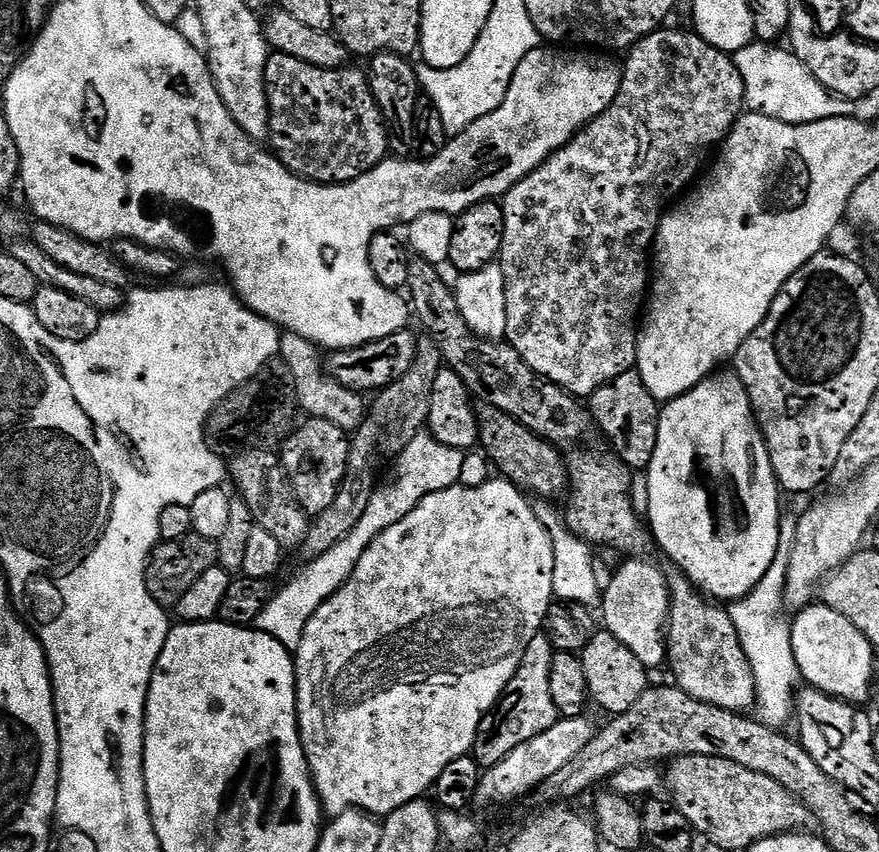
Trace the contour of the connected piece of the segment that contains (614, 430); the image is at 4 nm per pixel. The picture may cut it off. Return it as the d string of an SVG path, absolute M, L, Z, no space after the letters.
M635 374L617 376L611 384L604 384L596 389L590 397L590 403L592 416L596 419L597 426L604 431L605 438L612 443L611 451L620 463L629 469L647 469L654 443L654 420L651 415L648 417L650 400L640 384L640 377Z

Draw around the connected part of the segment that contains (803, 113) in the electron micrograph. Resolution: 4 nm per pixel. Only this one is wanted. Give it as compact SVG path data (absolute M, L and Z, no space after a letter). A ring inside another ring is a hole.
M768 42L761 43L759 47L760 52L752 52L753 49L747 47L734 54L734 72L737 77L744 76L744 100L748 103L749 113L774 118L778 122L787 124L809 124L841 115L841 97L830 95L828 89L823 88L821 84L813 83L813 78L808 72L797 70L798 61L787 47L776 48L780 46L773 46ZM787 96L800 101L790 105L789 108L780 108ZM811 100L816 112L808 108Z

